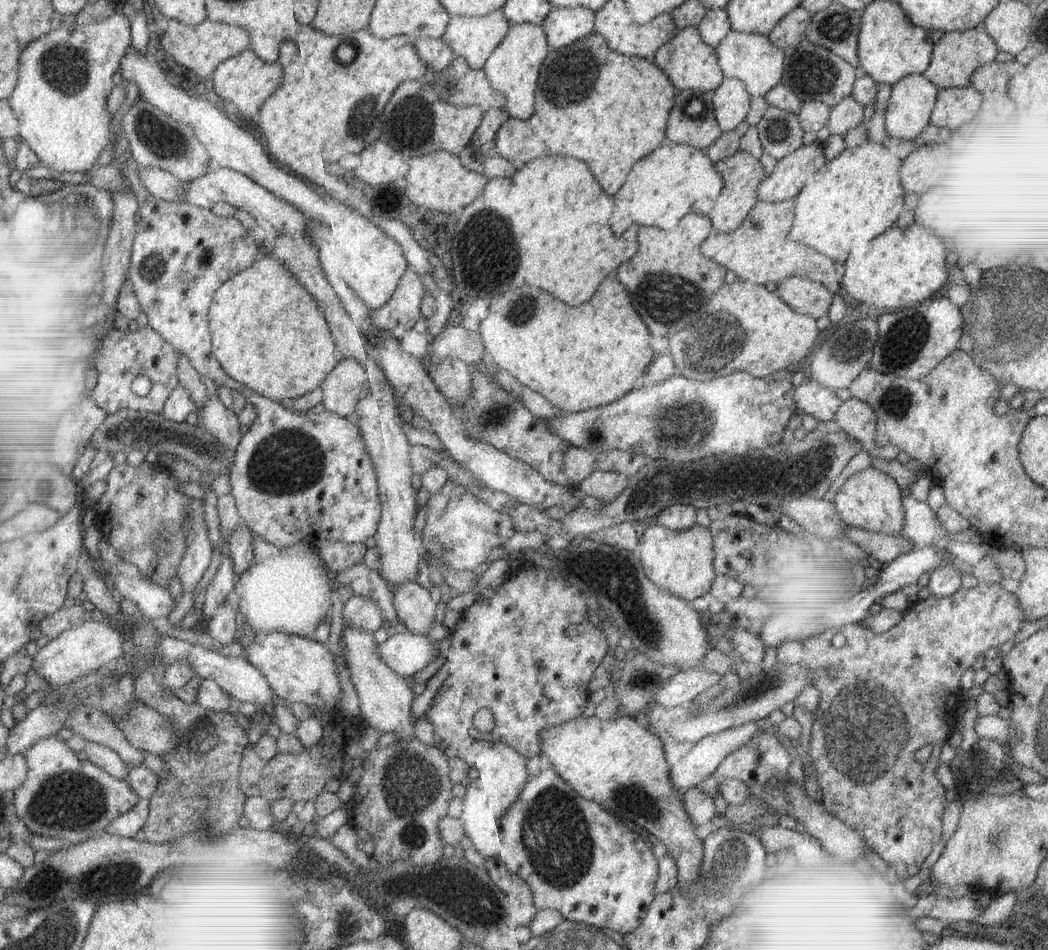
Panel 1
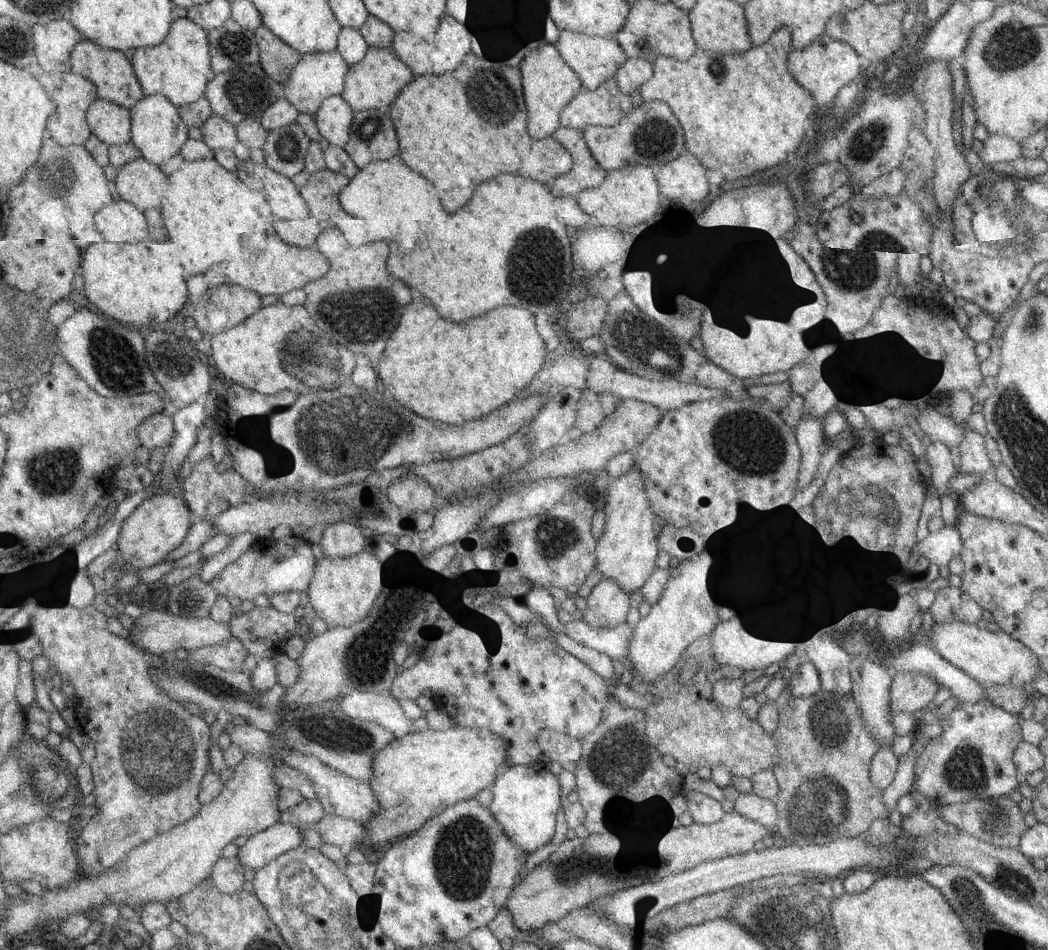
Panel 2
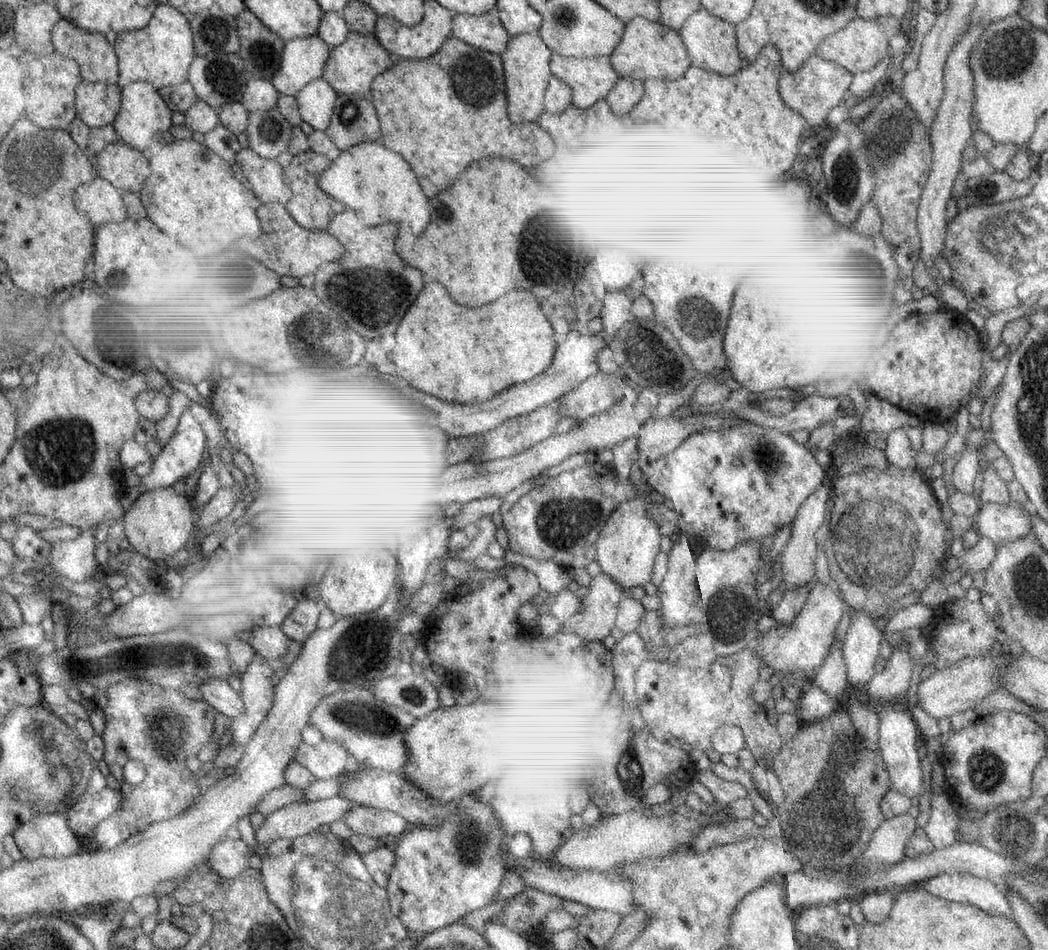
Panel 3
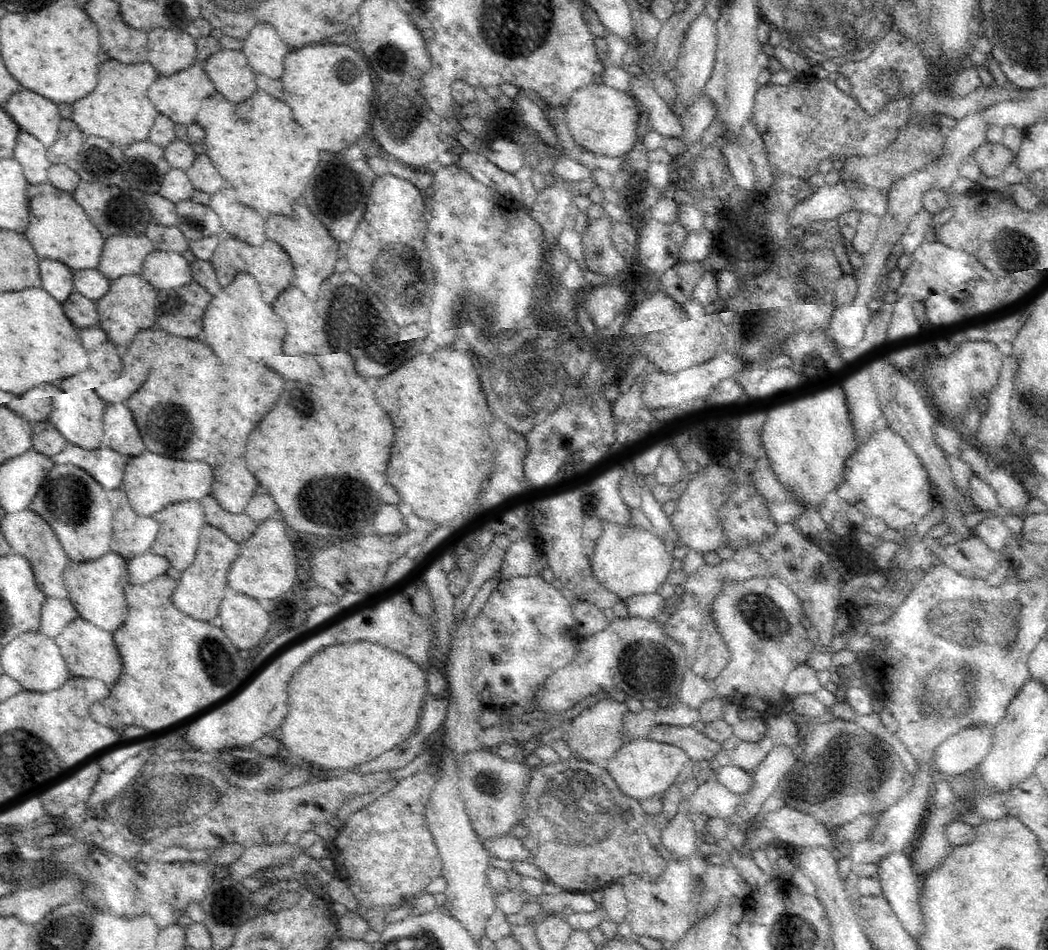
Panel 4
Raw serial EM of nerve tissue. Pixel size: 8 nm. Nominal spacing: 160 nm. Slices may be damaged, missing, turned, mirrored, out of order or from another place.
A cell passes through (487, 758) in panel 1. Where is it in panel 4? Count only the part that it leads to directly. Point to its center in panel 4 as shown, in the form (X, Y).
(886, 479)

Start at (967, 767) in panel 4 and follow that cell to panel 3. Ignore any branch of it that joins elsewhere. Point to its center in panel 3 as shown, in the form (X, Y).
(761, 929)

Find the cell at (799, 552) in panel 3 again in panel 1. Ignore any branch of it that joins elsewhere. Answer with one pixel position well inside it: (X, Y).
(222, 424)

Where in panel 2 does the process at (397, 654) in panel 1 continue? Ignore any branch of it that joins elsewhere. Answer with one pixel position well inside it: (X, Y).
(615, 642)

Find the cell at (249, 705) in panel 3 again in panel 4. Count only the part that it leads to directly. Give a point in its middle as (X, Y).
(829, 202)

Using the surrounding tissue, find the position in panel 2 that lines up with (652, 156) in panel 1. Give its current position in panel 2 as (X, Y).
(408, 173)

